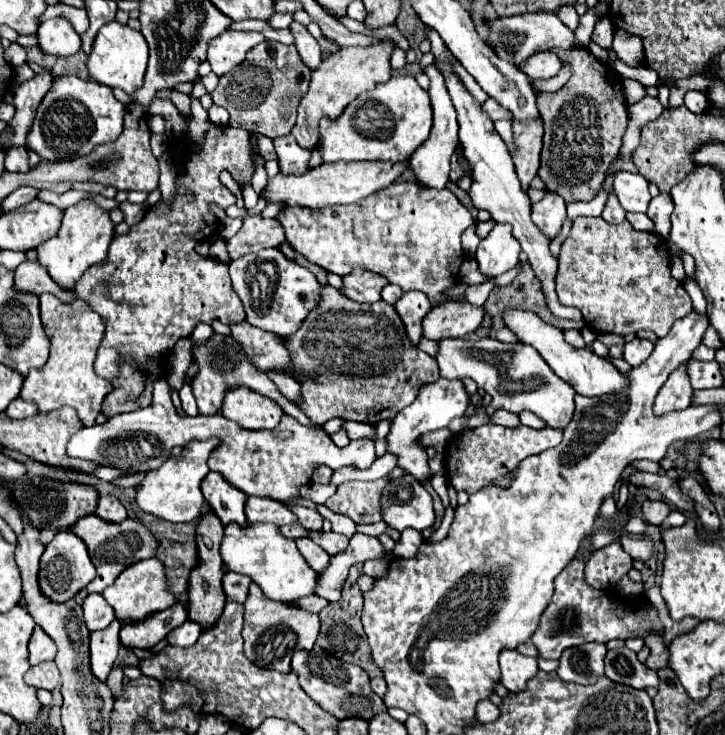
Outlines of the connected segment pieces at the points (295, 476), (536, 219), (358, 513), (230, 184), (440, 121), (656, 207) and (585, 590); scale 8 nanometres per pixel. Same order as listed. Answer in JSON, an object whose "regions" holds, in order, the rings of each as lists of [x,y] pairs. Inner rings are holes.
{"regions":[[[[165,375],[155,381],[153,401],[149,407],[119,413],[107,419],[107,423],[103,425],[93,425],[77,431],[67,445],[67,453],[71,457],[89,459],[99,465],[119,467],[123,471],[147,473],[161,467],[163,461],[171,455],[173,447],[184,447],[193,439],[209,437],[221,439],[221,445],[209,457],[211,471],[221,473],[225,481],[241,489],[245,495],[271,497],[277,501],[289,501],[291,497],[297,497],[299,487],[309,483],[313,467],[319,463],[329,465],[331,469],[341,469],[345,465],[369,469],[377,459],[375,441],[357,439],[341,449],[321,427],[301,425],[297,419],[289,415],[283,415],[281,423],[271,431],[243,429],[219,413],[215,417],[179,417],[169,399],[169,383]]],[[[545,191],[545,197],[533,205],[533,223],[551,239],[557,237],[565,219],[565,201],[559,193]]],[[[385,475],[375,481],[341,483],[335,495],[325,501],[325,505],[337,513],[351,517],[355,523],[377,523],[381,521],[379,501],[389,481],[389,475]]],[[[223,171],[220,175],[221,182],[225,185],[236,197],[236,205],[239,208],[244,207],[244,200],[237,182],[233,179],[231,174],[227,171]]],[[[429,65],[425,69],[425,75],[429,77],[429,97],[431,97],[431,105],[433,105],[433,129],[427,141],[423,141],[423,145],[419,149],[415,149],[415,153],[411,155],[411,169],[415,171],[417,179],[421,185],[429,185],[435,189],[443,189],[449,181],[449,165],[451,165],[451,157],[459,145],[459,125],[457,125],[457,113],[455,107],[451,103],[451,97],[447,93],[447,85],[445,85],[445,77],[443,73],[435,67]]],[[[661,193],[657,199],[653,199],[649,203],[647,215],[655,221],[655,231],[653,233],[659,233],[661,237],[669,235],[671,213],[673,213],[673,205],[671,205],[671,195],[669,193]]],[[[573,559],[555,579],[555,593],[553,599],[549,603],[549,607],[545,609],[545,613],[541,615],[539,627],[535,629],[531,641],[535,643],[535,647],[539,649],[541,657],[547,659],[559,659],[563,649],[567,647],[577,647],[589,641],[599,641],[599,643],[607,643],[611,639],[627,639],[627,637],[643,637],[651,627],[661,631],[661,623],[657,619],[657,613],[653,609],[653,605],[645,603],[645,601],[635,601],[633,605],[627,605],[627,615],[623,619],[617,619],[609,593],[607,591],[597,591],[593,587],[589,587],[583,581],[583,567],[585,563],[579,559]]]]}

